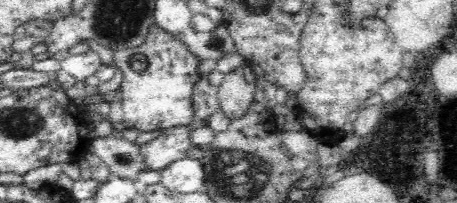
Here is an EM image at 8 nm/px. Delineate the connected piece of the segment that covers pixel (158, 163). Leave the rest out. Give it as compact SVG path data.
M185 125L163 129L157 138L141 145L143 163L149 170L161 171L177 160L187 158L191 144L191 128Z

